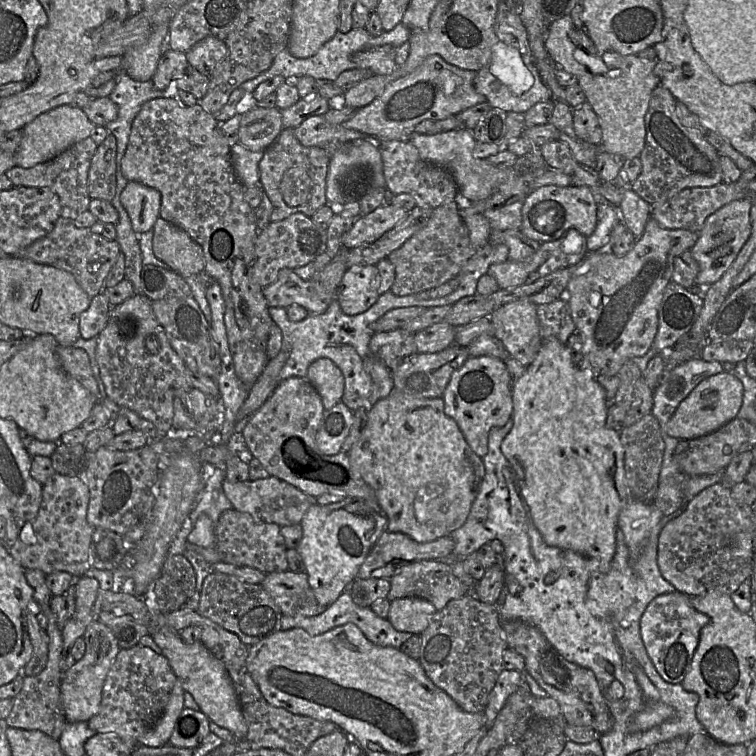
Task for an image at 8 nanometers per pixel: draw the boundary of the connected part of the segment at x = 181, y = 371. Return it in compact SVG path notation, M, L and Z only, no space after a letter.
M134 294L123 303L112 307L105 328L96 338L96 360L107 396L120 406L134 410L141 418L149 419L158 430L157 438L165 438L173 427L175 391L183 389L189 392L192 384L185 362L172 348L163 326L155 317L152 300L143 294Z

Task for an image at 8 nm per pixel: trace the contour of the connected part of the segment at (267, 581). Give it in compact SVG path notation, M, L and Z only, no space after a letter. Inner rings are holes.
M271 572L266 574L261 585L282 615L317 616L328 608L318 603L305 572Z

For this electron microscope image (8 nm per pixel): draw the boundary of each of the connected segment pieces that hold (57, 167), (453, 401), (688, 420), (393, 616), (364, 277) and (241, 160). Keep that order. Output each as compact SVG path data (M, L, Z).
M91 137L76 142L53 159L39 163L31 168L22 168L15 165L5 174L15 187L47 187L60 199L60 216L76 219L81 213L89 208L90 196L88 193L88 173L91 160L98 145Z
M479 356L479 357L470 357L461 368L455 370L451 378L447 384L447 387L444 391L444 394L442 396L444 400L444 413L453 419L458 427L460 428L466 442L470 446L471 450L480 458L483 459L485 455L488 452L488 436L489 436L489 431L494 428L494 427L502 427L504 426L508 420L512 417L512 412L513 412L513 401L512 401L512 382L511 382L511 377L510 374L506 368L505 362L500 360L499 358L493 357L493 356Z
M722 372L702 380L678 405L667 423L666 433L678 440L689 440L718 430L737 418L743 402L743 391L742 382L729 372Z
M404 597L391 601L387 619L397 631L420 635L436 611L426 599Z
M353 265L345 272L336 299L347 315L357 315L376 303L380 294L379 271L376 265Z
M237 143L230 147L231 160L237 179L245 187L260 186L259 162L264 152L250 151Z

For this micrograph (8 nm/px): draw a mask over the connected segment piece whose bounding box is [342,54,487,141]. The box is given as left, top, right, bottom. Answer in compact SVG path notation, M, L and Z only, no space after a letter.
M437 54L430 55L415 70L391 82L379 97L358 109L355 115L342 125L347 129L357 130L366 136L376 138L378 141L407 140L416 125L424 120L443 120L449 116L456 116L476 104L487 102L486 97L477 93L474 88L476 74L476 71L461 69L447 63Z

